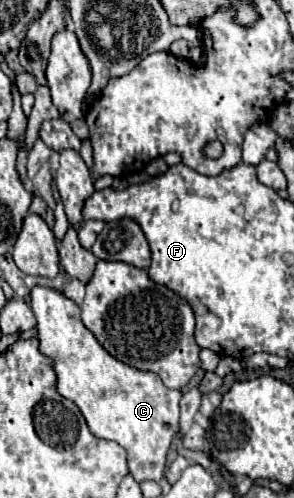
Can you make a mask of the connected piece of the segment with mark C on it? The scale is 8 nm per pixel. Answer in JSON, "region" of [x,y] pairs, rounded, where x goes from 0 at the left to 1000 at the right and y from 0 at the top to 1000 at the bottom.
{"region":[[[122,574],[109,578],[102,618],[129,643],[136,707],[184,723],[197,787],[272,819],[327,880],[388,884],[429,900],[435,940],[463,968],[544,968],[565,940],[565,912],[605,867],[605,807],[619,787],[565,779],[537,751],[456,743],[374,715],[279,651],[265,610],[218,590]]]}

